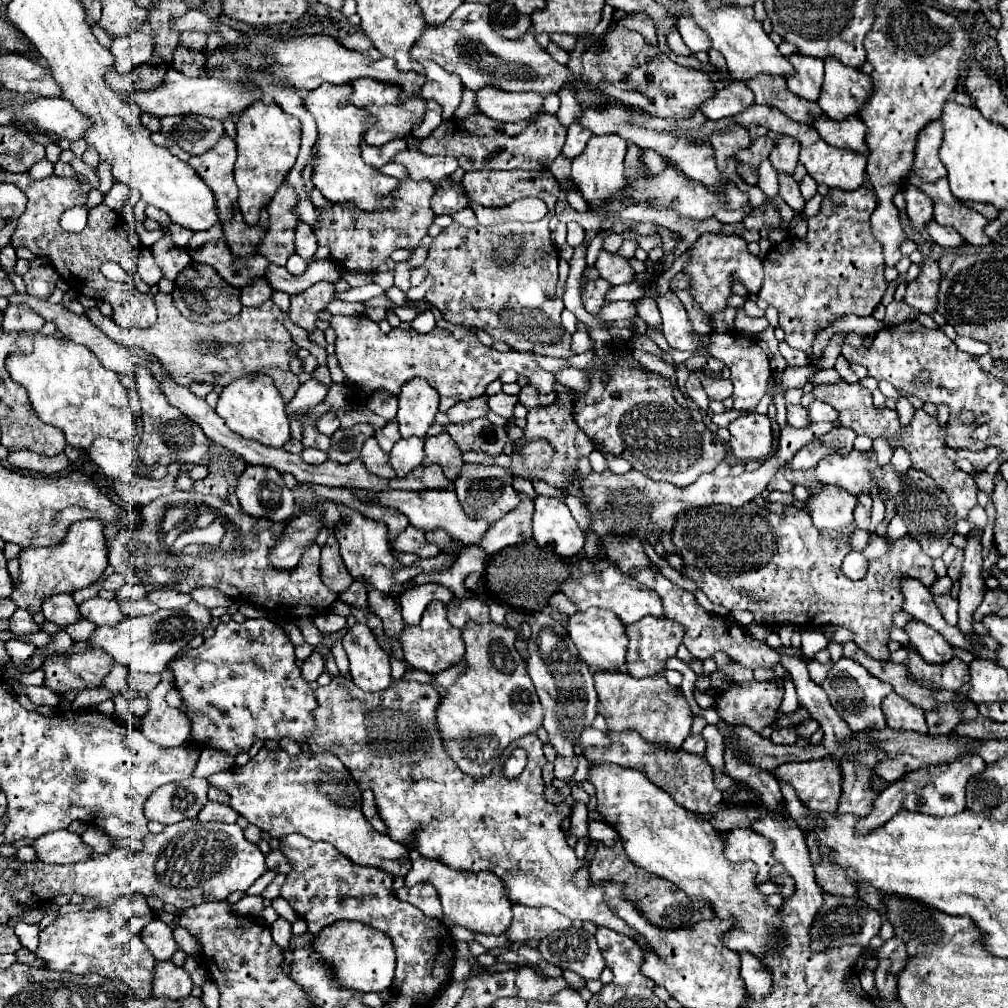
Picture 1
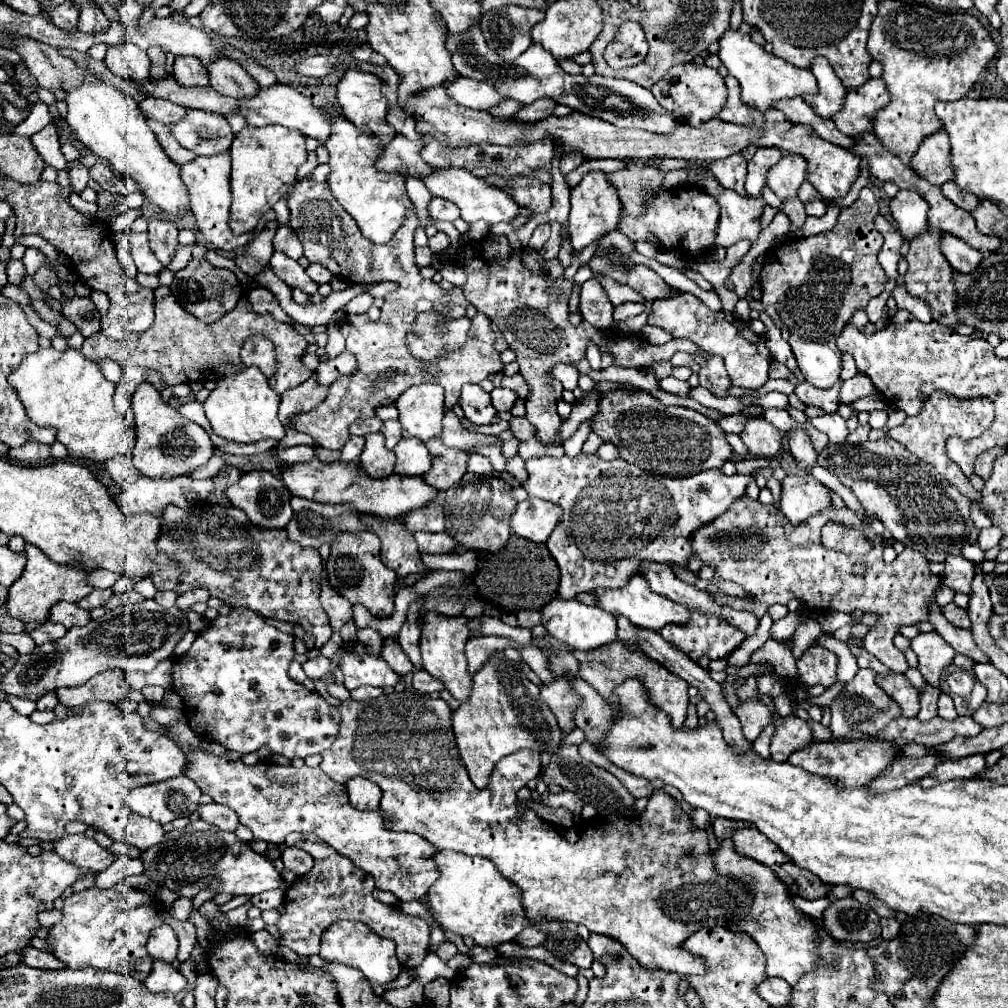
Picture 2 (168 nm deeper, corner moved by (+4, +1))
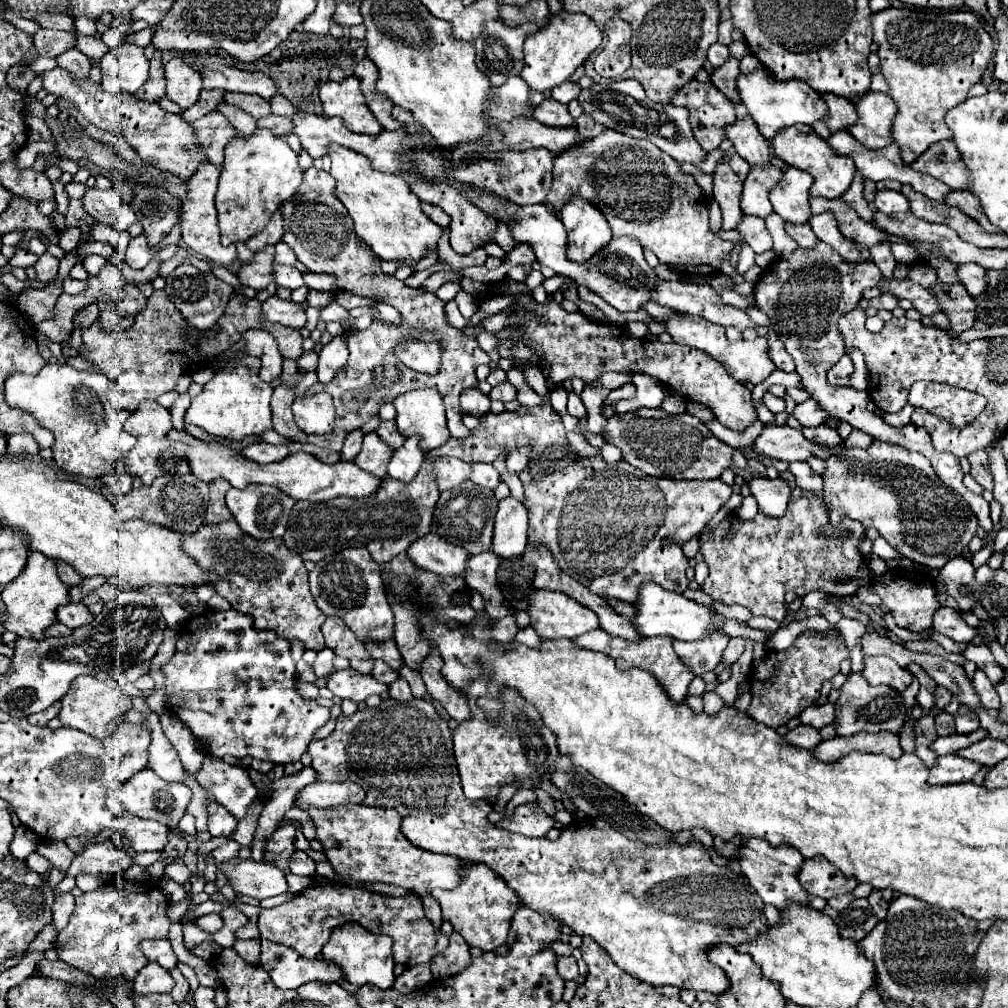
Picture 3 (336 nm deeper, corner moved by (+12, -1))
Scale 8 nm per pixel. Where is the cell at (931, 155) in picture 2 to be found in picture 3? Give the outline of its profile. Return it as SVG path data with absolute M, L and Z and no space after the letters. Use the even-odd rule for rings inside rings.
M952 141L932 145L924 155L920 155L920 159L916 159L916 163L912 163L912 169L940 179L950 189L968 189L970 185L968 167L960 159L960 151Z

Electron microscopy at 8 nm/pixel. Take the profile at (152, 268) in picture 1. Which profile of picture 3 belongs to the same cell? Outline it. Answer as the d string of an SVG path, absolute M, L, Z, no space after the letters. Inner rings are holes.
M138 235L130 241L128 251L126 251L126 263L132 269L144 269L148 265L148 261L152 259L152 251L148 247L146 235Z

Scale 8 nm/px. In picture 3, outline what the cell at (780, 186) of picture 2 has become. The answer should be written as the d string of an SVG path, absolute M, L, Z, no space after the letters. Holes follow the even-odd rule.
M788 167L784 171L784 179L776 191L772 191L772 207L774 211L790 223L808 223L812 217L810 211L810 187L814 179L806 171L796 171Z

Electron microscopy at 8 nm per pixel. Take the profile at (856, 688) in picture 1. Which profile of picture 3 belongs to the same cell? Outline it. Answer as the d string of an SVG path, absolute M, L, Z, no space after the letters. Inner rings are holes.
M850 673L846 683L840 689L840 699L836 701L836 733L838 735L854 735L860 731L890 731L898 733L904 725L906 707L902 701L902 693L892 689L890 685L870 685L862 673Z

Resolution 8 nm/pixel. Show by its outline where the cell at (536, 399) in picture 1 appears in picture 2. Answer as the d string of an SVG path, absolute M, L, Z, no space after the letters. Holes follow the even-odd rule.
M516 373L512 377L504 377L502 379L502 387L512 389L518 395L518 399L522 399L522 401L526 401L528 395L530 395L530 385L528 385L528 381L520 373Z

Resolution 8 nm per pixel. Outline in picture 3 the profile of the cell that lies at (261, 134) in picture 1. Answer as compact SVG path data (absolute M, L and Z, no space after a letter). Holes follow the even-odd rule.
M258 129L252 137L236 137L226 147L226 159L216 191L216 211L220 227L220 243L246 243L258 235L272 213L288 201L302 185L302 169L298 167L298 155L288 147L282 137L272 135L268 129Z

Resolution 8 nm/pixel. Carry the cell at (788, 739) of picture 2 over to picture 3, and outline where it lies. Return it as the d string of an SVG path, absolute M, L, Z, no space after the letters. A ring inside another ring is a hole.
M798 725L798 727L794 727L792 731L786 733L786 739L788 739L788 743L804 747L804 749L816 749L818 743L822 741L820 731L816 727L812 727L812 725Z

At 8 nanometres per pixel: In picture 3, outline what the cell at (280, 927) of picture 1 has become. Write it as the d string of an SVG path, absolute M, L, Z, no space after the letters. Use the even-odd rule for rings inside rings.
M236 939L234 949L242 955L242 959L248 959L248 963L258 965L258 961L260 961L260 939Z

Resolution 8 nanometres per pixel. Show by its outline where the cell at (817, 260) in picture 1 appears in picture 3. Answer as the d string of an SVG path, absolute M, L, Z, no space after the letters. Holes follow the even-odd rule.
M818 243L818 247L814 251L798 249L790 257L774 259L768 265L768 269L764 271L764 275L756 281L754 299L758 303L758 309L764 311L772 319L772 323L778 327L778 331L786 335L784 347L794 357L796 373L802 377L802 383L804 383L806 391L810 393L810 397L814 397L822 409L826 409L840 421L848 421L854 429L860 429L860 431L872 435L874 439L896 443L910 451L922 453L932 463L936 475L948 487L952 487L954 491L958 491L964 497L964 501L970 505L970 509L978 517L980 527L990 537L994 533L994 525L990 519L988 501L982 495L974 495L972 491L968 491L962 485L964 471L960 469L960 463L952 453L936 451L930 443L930 435L926 429L916 427L912 423L908 423L904 427L892 427L878 413L868 411L870 397L866 391L834 387L826 381L828 369L846 353L846 345L844 345L842 333L838 329L840 315L844 315L846 311L852 311L858 305L858 301L862 299L862 291L874 287L882 277L880 269L870 261L868 251L862 247L860 247L860 251L866 257L866 263L862 263L862 265L844 263L844 259L840 259L840 255L836 255L824 243Z

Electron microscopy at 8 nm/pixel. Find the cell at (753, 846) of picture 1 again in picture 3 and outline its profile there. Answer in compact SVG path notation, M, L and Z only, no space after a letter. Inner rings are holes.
M746 839L746 843L738 851L738 859L742 873L748 877L750 885L758 891L764 903L774 905L778 911L784 911L788 901L808 905L808 893L802 889L798 879L794 879L804 863L804 857L792 847L768 847L768 843L764 843L762 839Z

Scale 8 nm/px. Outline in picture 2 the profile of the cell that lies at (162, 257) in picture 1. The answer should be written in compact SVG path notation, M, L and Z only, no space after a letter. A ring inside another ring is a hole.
M154 217L148 225L148 237L150 237L152 253L164 267L168 267L178 247L178 229L174 221Z

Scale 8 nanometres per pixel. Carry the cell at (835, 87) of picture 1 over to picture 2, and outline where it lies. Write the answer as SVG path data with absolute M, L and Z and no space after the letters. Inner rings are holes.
M868 79L864 85L846 91L842 109L832 117L836 127L846 135L860 135L872 129L872 115L890 101L882 79Z

